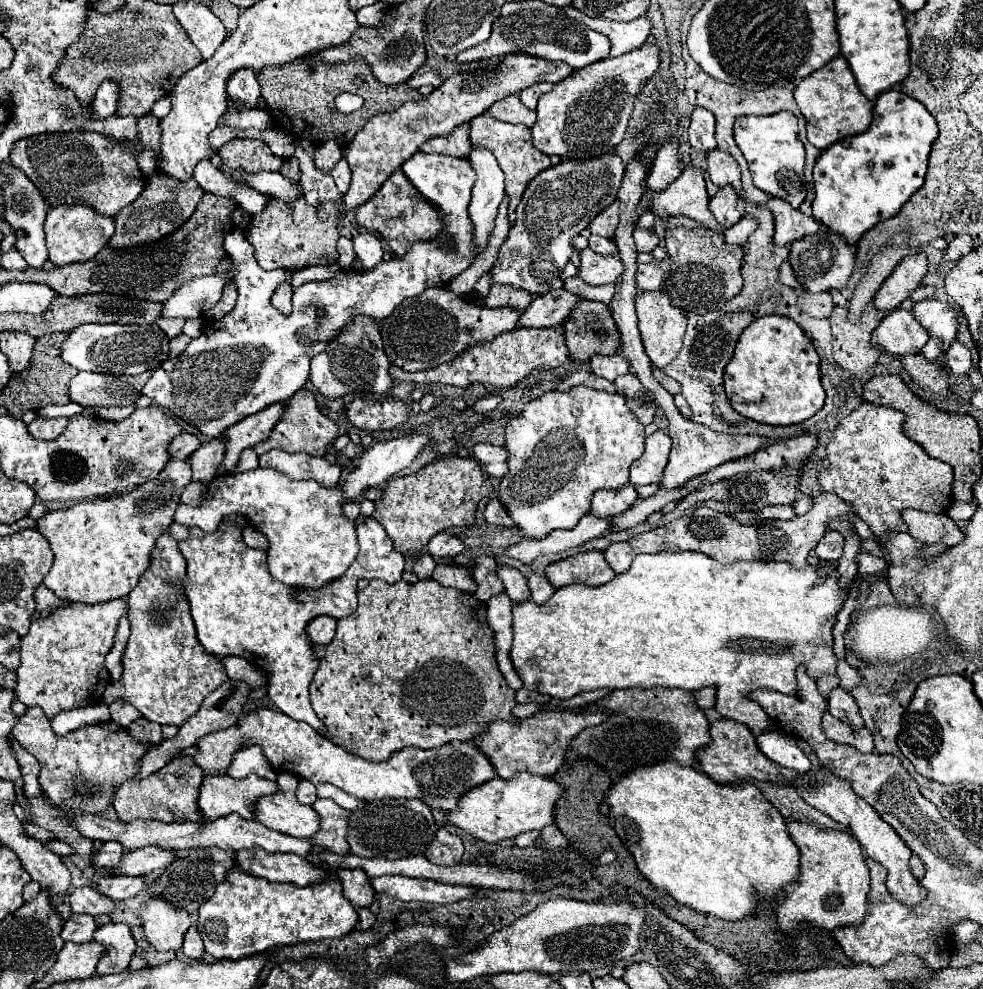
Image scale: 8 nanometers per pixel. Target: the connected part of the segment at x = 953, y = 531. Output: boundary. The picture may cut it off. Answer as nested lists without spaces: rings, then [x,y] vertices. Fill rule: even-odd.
[[[903,510],[903,520],[909,526],[909,534],[921,544],[945,544],[947,548],[957,546],[963,540],[963,532],[947,514],[927,514],[921,510]]]

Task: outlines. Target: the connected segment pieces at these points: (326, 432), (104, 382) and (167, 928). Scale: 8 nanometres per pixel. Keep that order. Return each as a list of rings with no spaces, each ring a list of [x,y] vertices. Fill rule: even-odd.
[[[299,390],[293,394],[293,398],[289,400],[281,420],[275,424],[275,428],[271,430],[269,438],[255,444],[253,450],[261,456],[273,448],[279,448],[279,450],[285,450],[285,452],[305,452],[305,454],[311,454],[311,456],[325,456],[327,452],[327,446],[335,440],[335,450],[341,451],[351,440],[347,435],[339,436],[337,432],[337,424],[327,418],[325,414],[319,412],[319,406],[317,406],[317,400],[315,400],[315,394],[309,392],[309,390]]]
[[[79,372],[69,384],[69,400],[81,404],[83,408],[129,406],[137,402],[149,376],[151,372],[135,376]]]
[[[151,896],[141,906],[145,938],[157,950],[179,950],[183,936],[191,926],[189,912],[171,906],[161,896]]]

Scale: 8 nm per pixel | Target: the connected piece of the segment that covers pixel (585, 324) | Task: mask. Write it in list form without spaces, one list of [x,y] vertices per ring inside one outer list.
[[[579,300],[563,322],[569,354],[577,362],[587,362],[593,354],[617,354],[619,336],[609,310],[595,310],[593,300]]]

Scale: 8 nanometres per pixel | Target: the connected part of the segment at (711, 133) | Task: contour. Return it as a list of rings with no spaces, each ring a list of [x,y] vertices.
[[[695,108],[691,112],[691,126],[689,126],[689,144],[697,152],[711,152],[717,148],[715,142],[715,118],[705,108]]]

